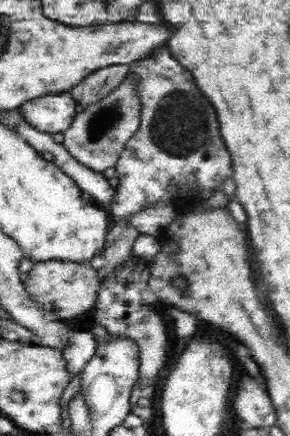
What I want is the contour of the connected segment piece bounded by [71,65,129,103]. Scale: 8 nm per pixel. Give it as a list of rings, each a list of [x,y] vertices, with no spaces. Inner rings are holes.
[[[114,65],[97,70],[71,89],[71,93],[79,103],[98,100],[120,84],[128,69],[124,65]]]

